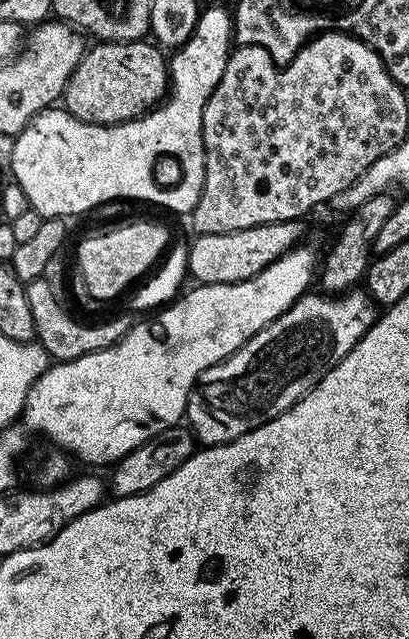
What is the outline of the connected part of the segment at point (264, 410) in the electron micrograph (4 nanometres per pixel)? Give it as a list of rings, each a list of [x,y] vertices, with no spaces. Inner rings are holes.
[[[350,290],[336,298],[329,294],[313,295],[296,300],[238,352],[232,352],[201,376],[189,395],[185,416],[202,445],[226,444],[283,414],[296,400],[303,399],[378,319],[378,305],[364,290]]]

